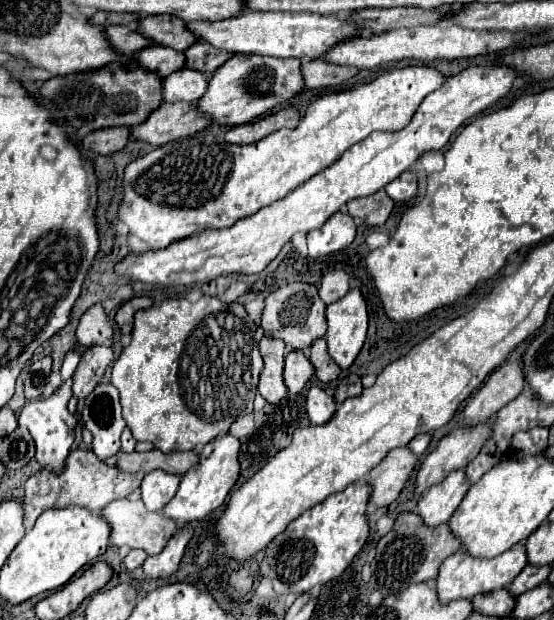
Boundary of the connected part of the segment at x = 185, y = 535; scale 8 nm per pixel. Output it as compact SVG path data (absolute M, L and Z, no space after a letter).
M179 529L177 535L169 541L169 545L157 555L157 557L147 557L145 563L141 565L143 573L147 577L169 577L171 573L175 573L179 569L179 563L181 563L181 557L185 553L185 547L187 547L187 541L191 539L191 531L185 531L185 529Z

